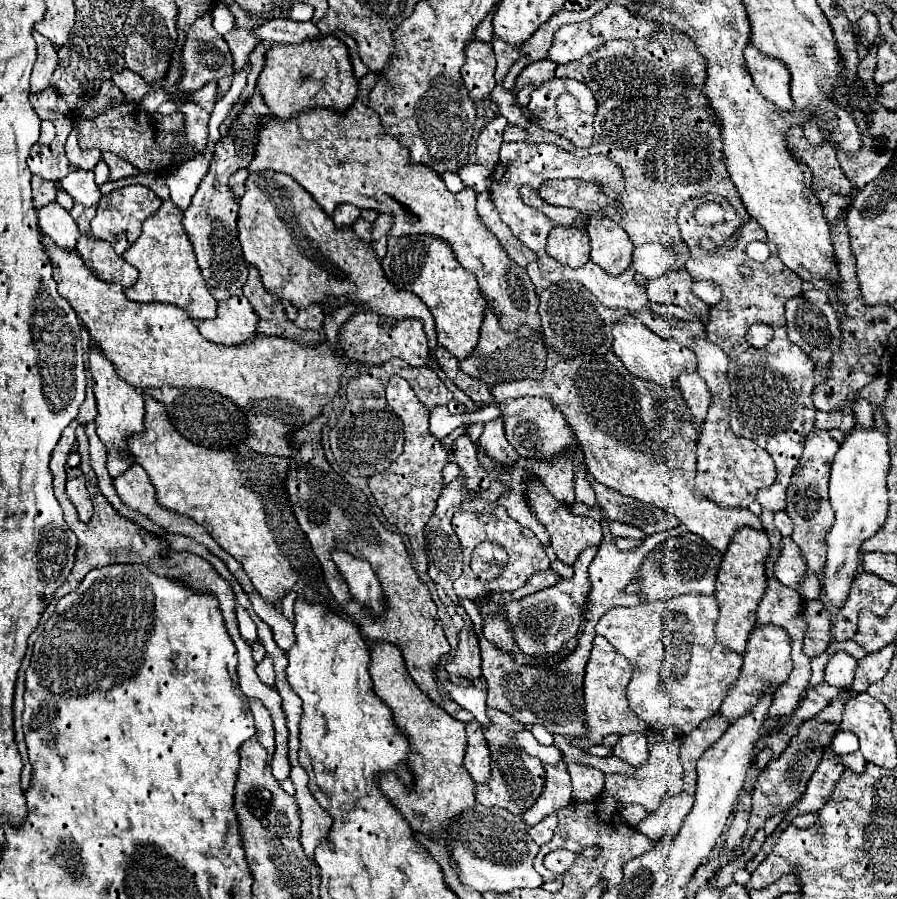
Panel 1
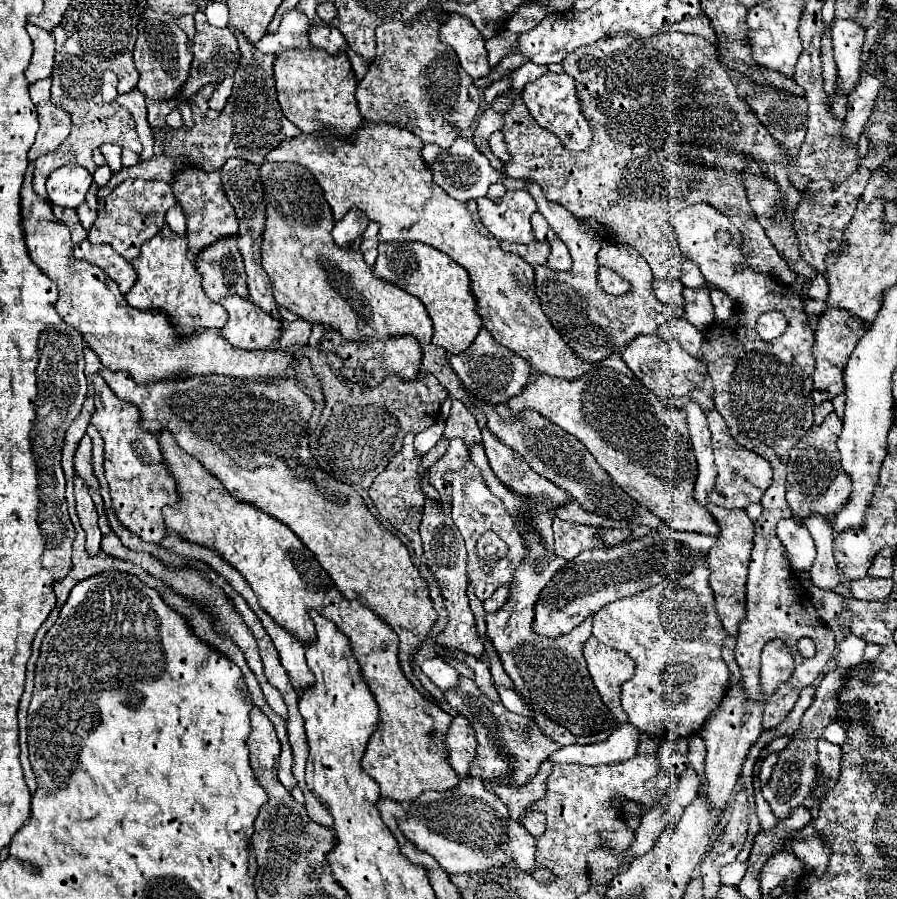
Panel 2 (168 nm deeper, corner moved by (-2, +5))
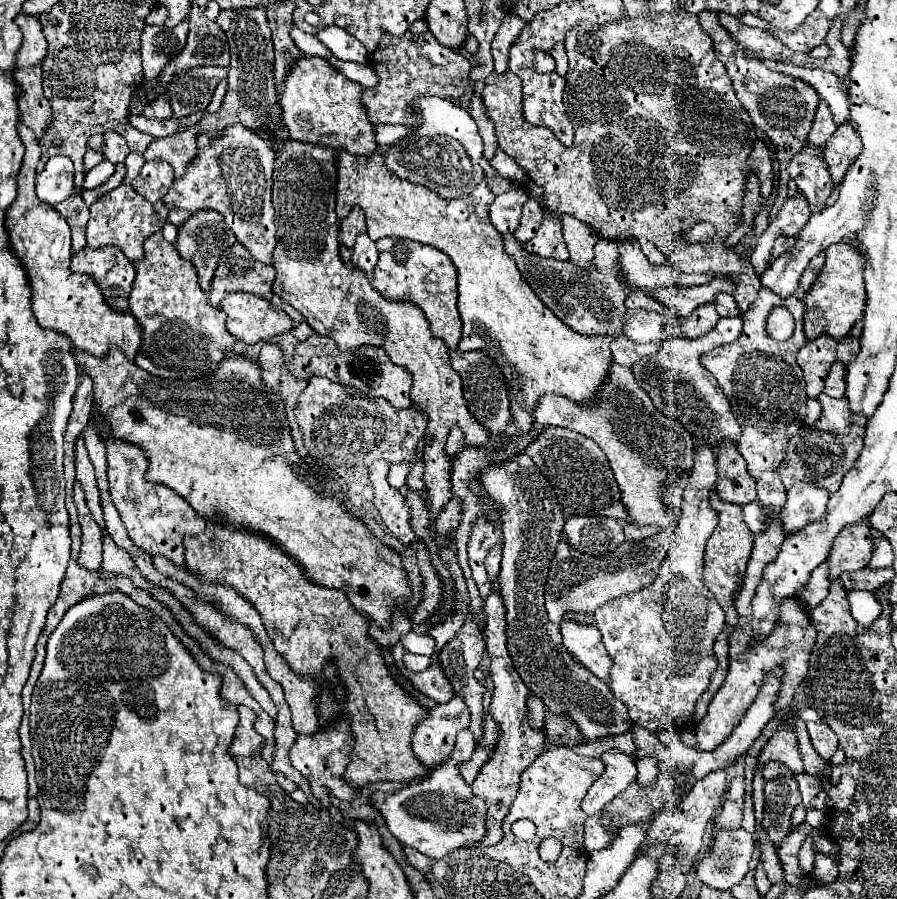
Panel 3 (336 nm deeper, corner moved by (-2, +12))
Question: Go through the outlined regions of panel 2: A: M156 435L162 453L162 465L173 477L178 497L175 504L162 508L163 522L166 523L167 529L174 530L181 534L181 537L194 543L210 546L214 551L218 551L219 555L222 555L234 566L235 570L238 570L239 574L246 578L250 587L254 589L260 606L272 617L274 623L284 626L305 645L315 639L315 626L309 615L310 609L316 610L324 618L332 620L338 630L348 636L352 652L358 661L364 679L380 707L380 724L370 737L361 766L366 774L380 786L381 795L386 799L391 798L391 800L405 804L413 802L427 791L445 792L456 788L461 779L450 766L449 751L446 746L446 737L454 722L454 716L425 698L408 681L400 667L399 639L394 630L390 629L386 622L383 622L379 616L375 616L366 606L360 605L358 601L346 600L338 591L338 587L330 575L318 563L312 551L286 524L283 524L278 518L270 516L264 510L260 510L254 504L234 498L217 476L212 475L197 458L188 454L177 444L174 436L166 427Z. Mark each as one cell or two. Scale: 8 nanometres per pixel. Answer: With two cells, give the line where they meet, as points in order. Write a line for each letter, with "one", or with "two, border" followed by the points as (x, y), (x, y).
A: one

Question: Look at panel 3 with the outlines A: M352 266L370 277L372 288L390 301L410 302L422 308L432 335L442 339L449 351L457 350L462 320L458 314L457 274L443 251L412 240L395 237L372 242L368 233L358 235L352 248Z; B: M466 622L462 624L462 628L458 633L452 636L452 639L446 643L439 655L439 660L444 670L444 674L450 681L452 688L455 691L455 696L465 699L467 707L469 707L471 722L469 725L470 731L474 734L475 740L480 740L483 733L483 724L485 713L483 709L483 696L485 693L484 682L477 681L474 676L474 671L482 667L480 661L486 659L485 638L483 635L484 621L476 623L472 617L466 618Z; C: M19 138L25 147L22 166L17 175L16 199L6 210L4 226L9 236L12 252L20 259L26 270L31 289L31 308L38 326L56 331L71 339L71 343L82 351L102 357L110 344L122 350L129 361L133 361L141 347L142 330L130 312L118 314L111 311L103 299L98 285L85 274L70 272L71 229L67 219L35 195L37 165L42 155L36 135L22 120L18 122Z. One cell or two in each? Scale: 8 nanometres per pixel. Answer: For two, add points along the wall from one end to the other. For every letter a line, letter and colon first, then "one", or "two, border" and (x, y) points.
A: two, border (375, 242), (378, 257), (371, 277)
B: one
C: one

